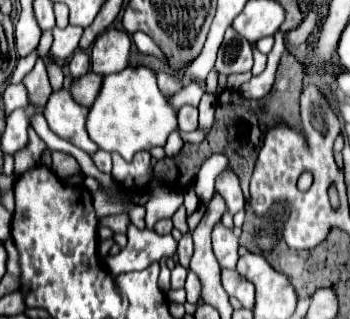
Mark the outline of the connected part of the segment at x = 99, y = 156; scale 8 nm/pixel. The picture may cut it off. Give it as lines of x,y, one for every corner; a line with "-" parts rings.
98,150
98,152
94,152
92,160
94,160
94,164
96,164
102,172
110,172
110,170
112,170
112,158
110,158
110,152

